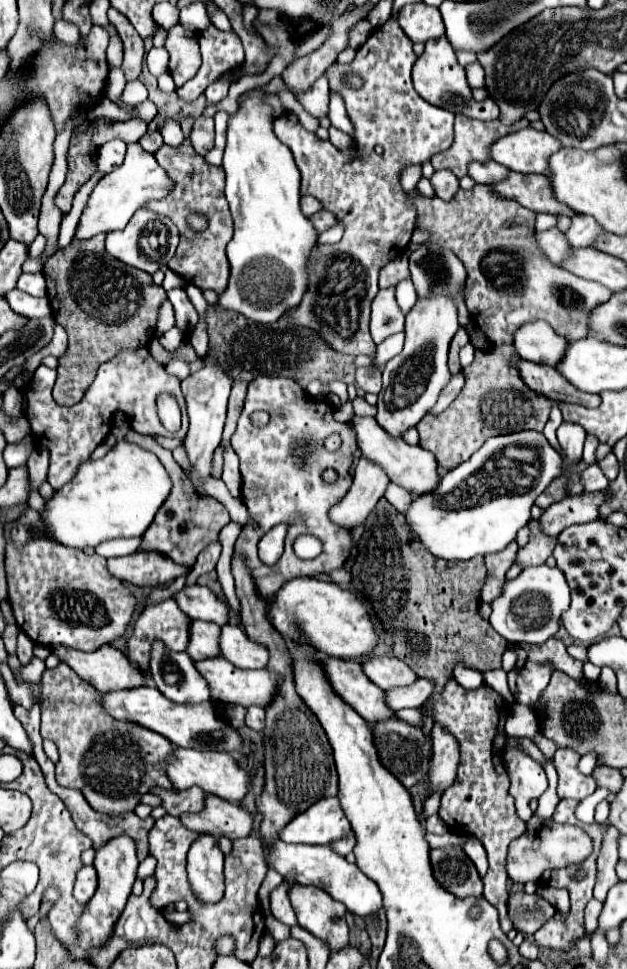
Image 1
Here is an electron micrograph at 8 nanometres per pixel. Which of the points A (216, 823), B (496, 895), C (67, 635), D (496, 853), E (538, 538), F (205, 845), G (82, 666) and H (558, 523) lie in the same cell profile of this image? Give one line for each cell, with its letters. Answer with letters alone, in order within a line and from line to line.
A
B D
C
E
F
G
H

